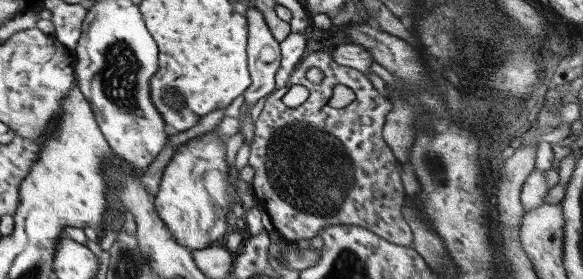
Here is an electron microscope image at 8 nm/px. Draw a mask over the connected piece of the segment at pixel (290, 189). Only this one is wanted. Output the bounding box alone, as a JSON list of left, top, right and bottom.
[247,51,412,247]

